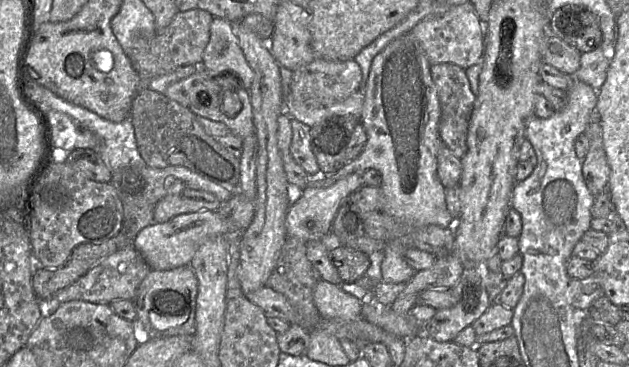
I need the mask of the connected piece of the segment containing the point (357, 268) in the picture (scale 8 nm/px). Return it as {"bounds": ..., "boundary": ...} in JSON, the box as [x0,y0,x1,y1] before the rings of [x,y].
{"bounds":[329,244,370,282],"boundary":[[[329,244],[329,258],[343,282],[356,282],[370,266],[368,254],[342,244]]]}

